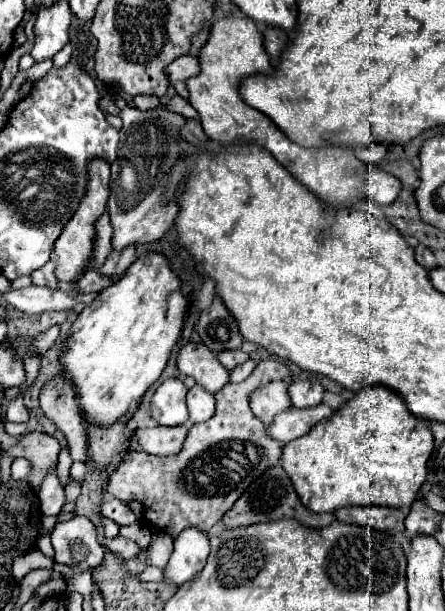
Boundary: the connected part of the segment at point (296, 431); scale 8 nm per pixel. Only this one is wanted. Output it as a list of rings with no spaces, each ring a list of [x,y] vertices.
[[[320,403],[316,407],[308,407],[308,409],[288,409],[286,413],[274,417],[274,421],[268,425],[268,433],[270,437],[274,437],[276,441],[280,441],[282,445],[286,445],[288,441],[302,437],[306,433],[310,433],[310,429],[318,423],[318,421],[326,421],[336,413],[336,409]]]

